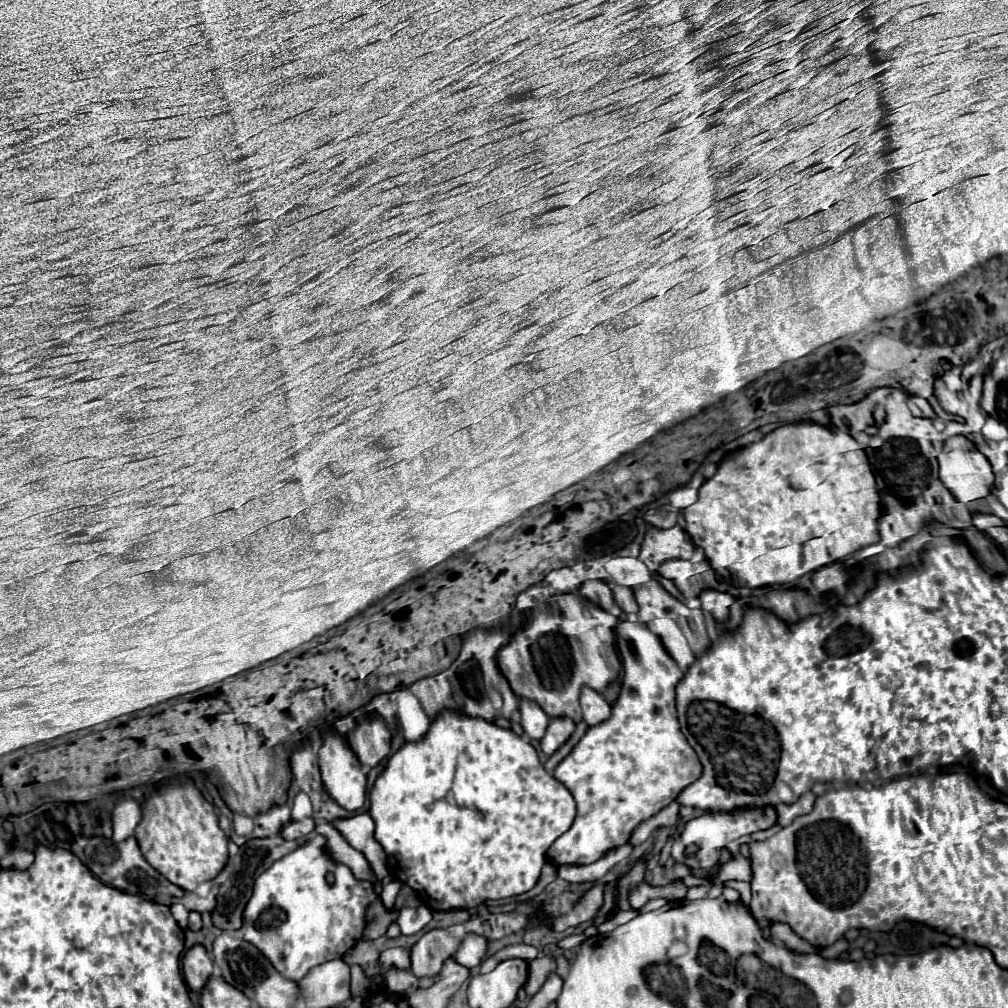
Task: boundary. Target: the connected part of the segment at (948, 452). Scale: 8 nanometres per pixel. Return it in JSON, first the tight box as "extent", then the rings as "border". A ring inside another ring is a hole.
{"extent":[938,435,994,503],"border":[[[962,435],[950,437],[944,443],[942,453],[938,455],[938,463],[940,463],[940,481],[958,501],[970,503],[974,499],[982,499],[990,495],[990,489],[994,483],[990,463],[966,437]]]}

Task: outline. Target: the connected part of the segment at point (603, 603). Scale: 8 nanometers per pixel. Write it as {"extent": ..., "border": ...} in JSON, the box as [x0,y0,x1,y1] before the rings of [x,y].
{"extent":[580,581,614,611],"border":[[[584,581],[580,587],[580,593],[592,603],[596,603],[598,607],[602,607],[604,611],[610,611],[614,607],[612,591],[604,581]]]}

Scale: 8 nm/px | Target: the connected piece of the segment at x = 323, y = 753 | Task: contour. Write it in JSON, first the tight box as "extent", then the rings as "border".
{"extent":[318,733,366,811],"border":[[[328,733],[318,753],[322,783],[328,795],[346,811],[356,811],[366,801],[366,775],[344,735]]]}

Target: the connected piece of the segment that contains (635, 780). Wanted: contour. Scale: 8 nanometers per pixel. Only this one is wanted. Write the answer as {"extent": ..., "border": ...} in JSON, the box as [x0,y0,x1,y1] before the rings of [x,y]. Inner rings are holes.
{"extent":[548,621,702,867],"border":[[[620,621],[616,625],[616,643],[622,657],[624,681],[618,701],[612,707],[612,717],[596,727],[590,727],[572,753],[556,767],[554,777],[572,793],[578,813],[574,825],[560,835],[548,849],[548,861],[556,867],[560,865],[588,865],[604,857],[610,849],[628,843],[632,831],[638,823],[660,813],[668,803],[672,803],[678,793],[694,783],[702,775],[702,765],[696,751],[684,739],[678,713],[676,713],[676,685],[684,677],[676,661],[664,651],[660,639],[644,625]]]}

